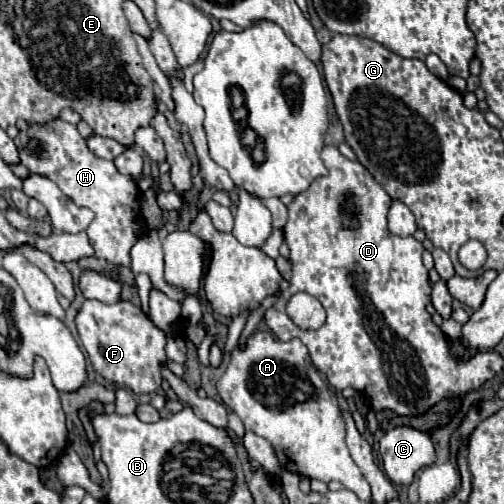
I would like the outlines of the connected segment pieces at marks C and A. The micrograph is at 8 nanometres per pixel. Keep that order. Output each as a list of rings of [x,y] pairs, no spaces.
[[[410,427],[386,431],[380,439],[380,457],[386,475],[396,485],[410,485],[418,469],[436,461],[430,437]]]
[[[256,331],[256,333],[252,333],[252,335],[246,339],[246,345],[244,345],[242,349],[236,347],[236,349],[232,351],[228,369],[224,371],[224,375],[220,377],[220,381],[218,381],[216,387],[218,387],[218,395],[222,397],[224,405],[226,405],[228,409],[232,409],[232,411],[242,419],[242,423],[246,425],[246,431],[252,431],[252,433],[264,437],[264,439],[274,447],[276,457],[278,457],[278,461],[280,461],[280,465],[282,465],[284,469],[288,469],[290,473],[298,473],[298,475],[308,477],[308,479],[320,479],[320,481],[326,481],[326,483],[328,483],[328,481],[340,481],[346,489],[354,491],[362,501],[370,501],[370,485],[368,485],[368,481],[364,479],[364,475],[360,473],[360,469],[356,467],[356,463],[352,461],[352,457],[350,457],[350,453],[348,453],[348,447],[346,447],[346,441],[344,441],[344,437],[346,437],[346,433],[344,433],[344,417],[342,417],[342,413],[340,413],[338,399],[336,399],[334,391],[328,389],[328,385],[324,383],[324,379],[320,377],[320,373],[316,371],[316,367],[312,365],[310,357],[308,357],[308,349],[306,349],[306,345],[304,345],[300,339],[278,341],[270,331]]]

